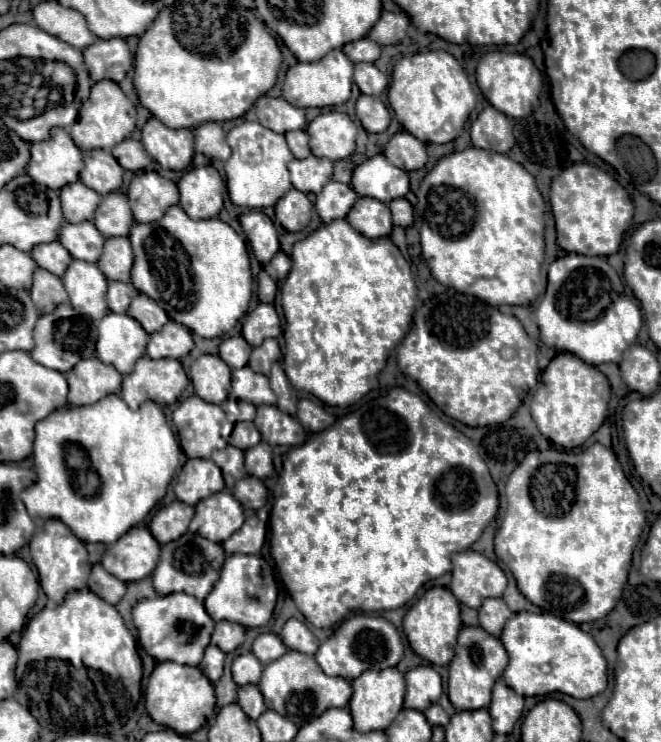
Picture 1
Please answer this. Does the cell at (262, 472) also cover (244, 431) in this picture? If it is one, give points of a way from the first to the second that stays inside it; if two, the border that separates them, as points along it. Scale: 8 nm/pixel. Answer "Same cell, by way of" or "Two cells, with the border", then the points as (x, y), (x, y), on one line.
Two cells, with the border (244, 452), (247, 449), (254, 447), (255, 445), (257, 445), (257, 443), (260, 443), (262, 440)

